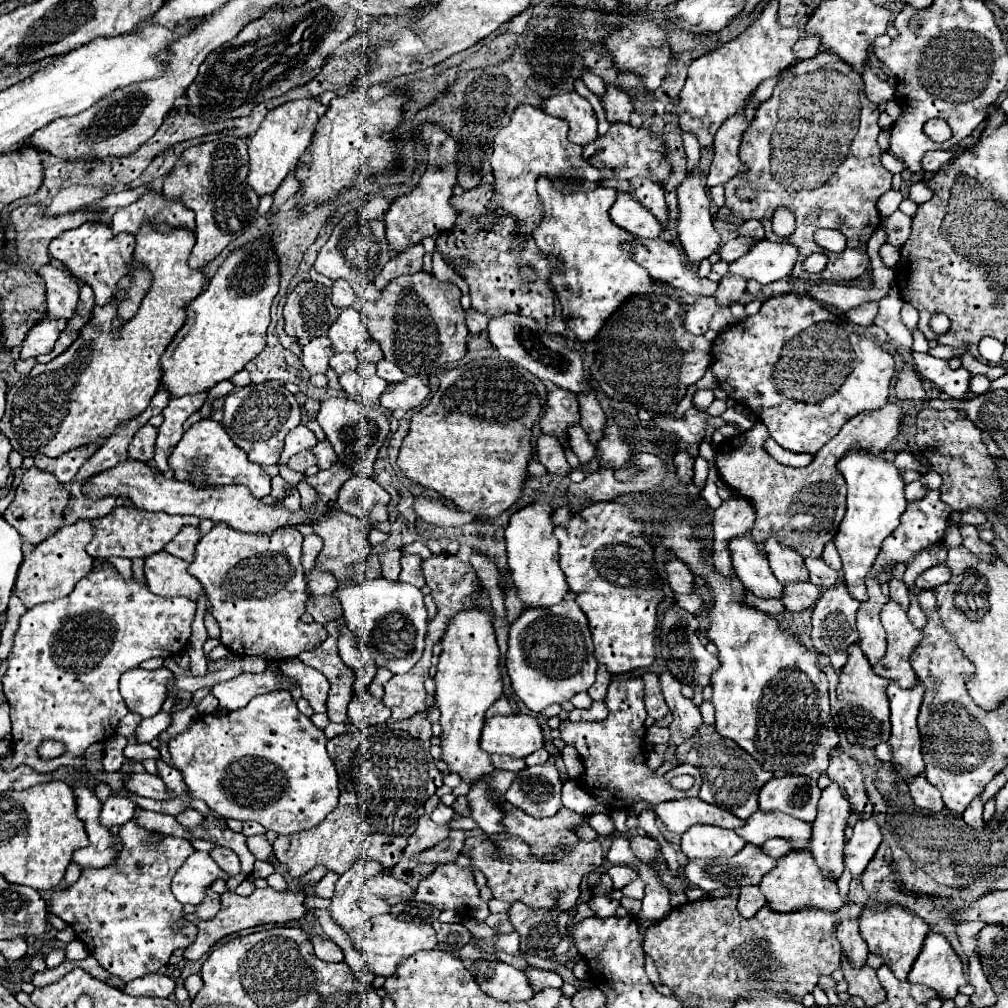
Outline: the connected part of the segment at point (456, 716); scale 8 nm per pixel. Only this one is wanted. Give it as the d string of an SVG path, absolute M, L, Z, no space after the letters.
M476 601L470 609L456 613L442 637L442 653L436 673L436 705L440 709L442 725L442 759L452 773L474 783L478 777L492 773L492 761L480 747L480 733L484 729L486 709L498 701L502 693L502 677L498 673L500 651L496 645L496 633L490 613Z

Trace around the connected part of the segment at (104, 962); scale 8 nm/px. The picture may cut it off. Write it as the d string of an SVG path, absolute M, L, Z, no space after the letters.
M136 807L134 817L128 823L124 823L124 827L120 827L124 849L118 853L114 865L102 869L82 869L82 875L74 885L60 889L52 895L52 907L50 907L54 915L58 915L76 931L76 937L88 947L90 955L108 973L120 977L126 983L144 977L148 973L156 973L160 967L168 963L174 949L180 947L186 949L196 939L198 933L198 927L186 919L184 905L170 891L172 877L196 849L190 845L190 841L178 837L160 837L158 841L152 841L156 833L144 829L136 821L142 811L144 809Z

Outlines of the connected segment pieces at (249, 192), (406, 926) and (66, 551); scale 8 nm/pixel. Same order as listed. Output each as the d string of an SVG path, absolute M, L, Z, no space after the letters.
M226 135L184 149L174 169L164 177L162 193L168 199L182 199L184 205L196 213L196 245L190 261L192 267L204 267L254 221L260 197L246 181L248 167L246 139Z
M392 913L374 917L372 929L368 933L362 933L358 929L350 929L346 933L352 939L352 943L356 945L356 949L366 957L366 969L372 971L374 975L384 975L384 977L390 977L404 957L410 957L412 953L422 951L422 949L436 947L436 931L432 929L432 925L408 923L408 921L394 917Z
M80 519L74 525L62 527L52 537L42 541L30 555L24 557L18 579L16 579L16 595L20 601L30 609L44 601L56 601L60 597L66 597L72 593L74 585L92 571L92 557L86 553L86 545L94 539L96 529L92 527L92 521Z

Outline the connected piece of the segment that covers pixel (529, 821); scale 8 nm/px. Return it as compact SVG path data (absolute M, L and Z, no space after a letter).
M506 803L504 809L508 811L504 819L506 831L522 837L536 857L548 857L552 849L578 841L578 837L574 835L574 827L584 821L582 815L576 815L568 809L560 809L556 817L548 819L528 817L524 811L512 807L510 803Z

